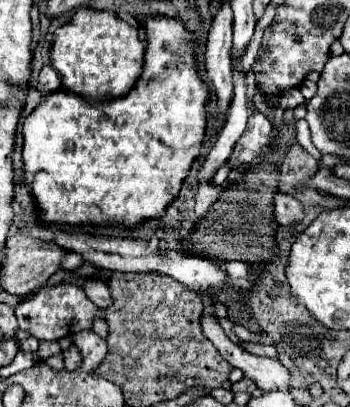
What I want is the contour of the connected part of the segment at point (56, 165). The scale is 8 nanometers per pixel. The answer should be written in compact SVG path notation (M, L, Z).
M149 16L143 20L143 28L147 34L145 66L143 66L141 78L137 80L135 88L127 96L107 100L107 102L91 102L91 100L81 98L77 94L69 94L65 90L59 90L57 94L43 96L41 104L27 116L27 120L23 124L23 170L27 174L35 206L39 208L39 222L41 224L49 224L49 226L65 226L65 224L69 224L69 226L81 226L81 224L107 226L109 224L111 226L111 224L119 224L125 228L133 228L133 226L139 226L147 218L159 218L165 214L167 206L177 198L181 184L191 170L191 164L199 156L201 144L205 138L205 124L207 124L205 104L207 104L209 92L207 92L207 86L197 76L197 62L193 58L193 50L197 44L193 40L189 40L189 30L185 30L181 20L173 20L167 16Z

